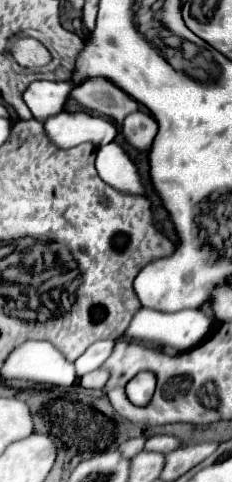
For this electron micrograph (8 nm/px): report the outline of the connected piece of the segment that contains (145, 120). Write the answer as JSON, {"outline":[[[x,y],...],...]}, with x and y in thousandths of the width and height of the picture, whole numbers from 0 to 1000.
{"outline":[[[582,230],[539,243],[522,272],[573,305],[634,313],[677,280],[677,251],[642,234]]]}

